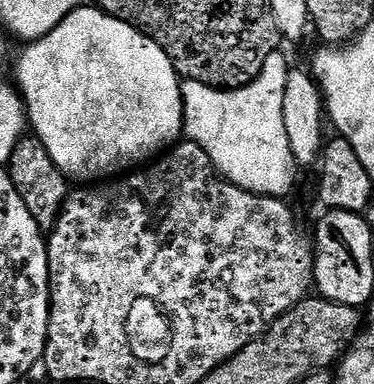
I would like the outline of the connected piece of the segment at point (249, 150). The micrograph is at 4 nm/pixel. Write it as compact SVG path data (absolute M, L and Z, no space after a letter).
M284 53L267 56L267 64L248 86L240 90L214 90L202 82L186 81L183 86L185 103L184 133L188 141L193 142L213 161L213 166L221 177L239 188L253 194L264 194L267 198L285 198L293 186L293 158L291 145L287 140L287 131L283 124L283 88L287 88L287 76L291 69L285 63Z

